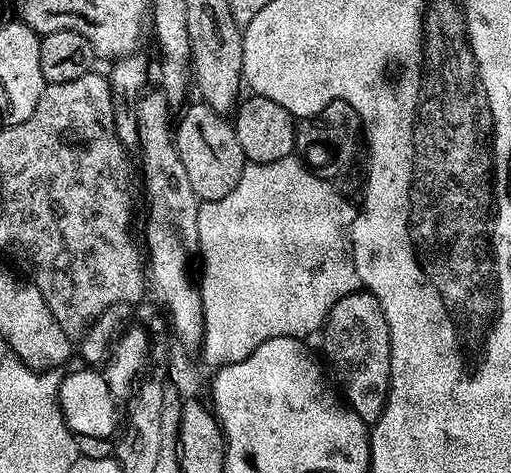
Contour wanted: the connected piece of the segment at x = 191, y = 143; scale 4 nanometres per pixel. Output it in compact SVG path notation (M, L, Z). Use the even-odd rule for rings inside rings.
M201 101L191 102L185 108L182 120L177 120L174 127L174 144L180 153L180 161L184 161L184 169L192 184L199 201L220 201L236 189L236 181L240 181L240 173L246 168L248 162L244 149L240 149L240 141L234 132L234 124L223 112L214 111L206 103Z

